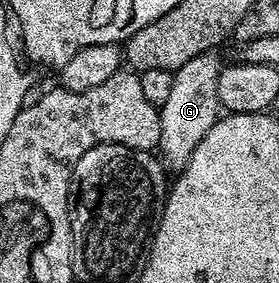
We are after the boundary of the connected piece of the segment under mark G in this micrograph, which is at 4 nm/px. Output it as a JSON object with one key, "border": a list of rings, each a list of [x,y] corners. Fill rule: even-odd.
{"border":[[[214,51],[202,52],[189,58],[189,62],[185,62],[185,66],[175,69],[169,98],[159,109],[161,138],[157,152],[161,157],[164,169],[170,170],[172,173],[182,172],[189,162],[197,142],[201,142],[201,138],[205,138],[205,134],[209,134],[209,130],[213,130],[213,126],[221,115],[217,98],[217,78],[221,61],[215,55]]]}

